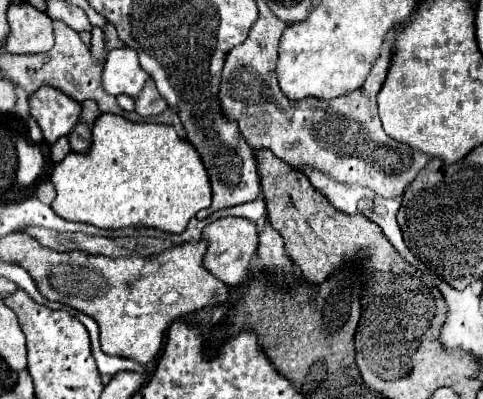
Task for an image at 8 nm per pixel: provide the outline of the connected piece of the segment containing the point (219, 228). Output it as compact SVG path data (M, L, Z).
M222 217L214 223L210 223L208 227L204 227L202 239L208 243L206 255L202 259L204 269L208 269L220 281L226 281L228 287L232 287L232 285L236 287L240 281L244 281L248 277L250 259L252 259L254 251L258 249L256 223L252 223L248 219L240 219L240 217Z

